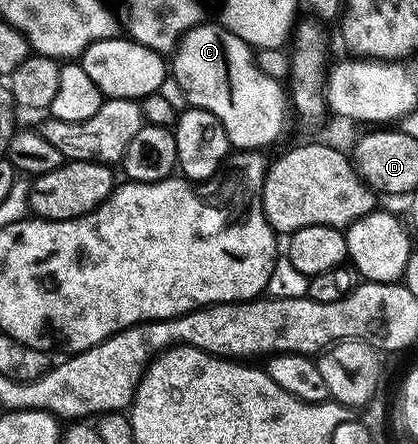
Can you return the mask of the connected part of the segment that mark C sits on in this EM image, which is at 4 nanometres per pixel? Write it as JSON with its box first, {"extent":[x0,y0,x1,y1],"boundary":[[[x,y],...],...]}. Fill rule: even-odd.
{"extent":[172,21,292,149],"boundary":[[[203,21],[198,24],[197,27],[193,27],[190,32],[182,38],[177,47],[172,53],[174,63],[172,59],[172,79],[178,82],[178,87],[182,90],[182,95],[187,100],[185,101],[191,107],[199,107],[204,109],[208,113],[212,113],[212,117],[216,117],[216,121],[220,121],[220,125],[224,125],[224,129],[228,133],[231,144],[238,149],[266,149],[269,143],[274,143],[282,135],[282,130],[286,127],[286,114],[292,110],[291,104],[286,104],[286,97],[288,101],[288,91],[282,88],[283,84],[279,80],[274,79],[268,72],[265,71],[258,64],[258,57],[255,48],[249,47],[244,41],[240,41],[240,37],[236,37],[236,33],[228,33],[228,29],[219,25],[217,22],[209,23],[209,21]]]}

